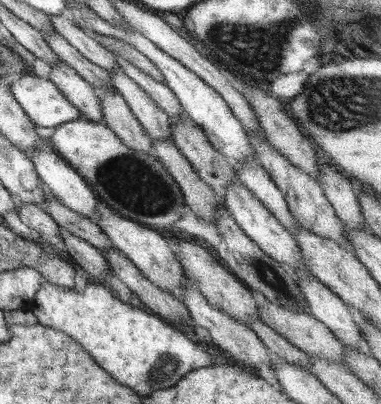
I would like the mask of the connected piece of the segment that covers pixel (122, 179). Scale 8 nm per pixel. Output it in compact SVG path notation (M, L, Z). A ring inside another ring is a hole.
M82 117L58 125L47 141L91 186L99 201L119 215L150 229L168 229L184 217L184 195L165 165L146 152L128 148L108 126Z

